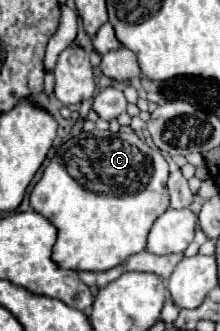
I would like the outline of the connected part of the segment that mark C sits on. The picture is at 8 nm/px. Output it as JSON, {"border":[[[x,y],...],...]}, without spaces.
{"border":[[[82,133],[66,141],[30,193],[30,207],[46,217],[58,231],[58,239],[52,247],[52,261],[60,269],[108,271],[126,261],[130,255],[144,251],[152,223],[168,209],[166,181],[166,159],[156,147],[148,147],[134,133],[116,133],[112,137]]]}

